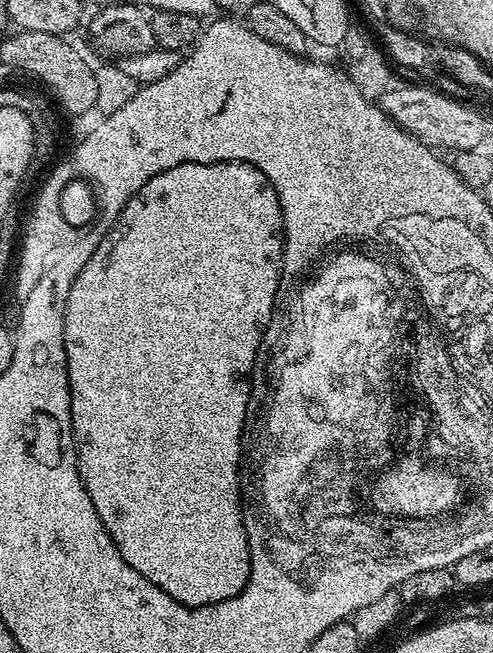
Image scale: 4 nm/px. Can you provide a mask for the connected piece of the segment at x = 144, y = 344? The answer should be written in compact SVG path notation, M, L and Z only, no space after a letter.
M227 160L226 162L214 162L213 164L203 164L202 162L186 162L182 166L174 166L170 170L162 170L162 174L154 174L142 190L135 192L126 202L126 206L120 211L120 218L112 225L108 235L103 236L94 250L90 254L90 262L82 266L82 274L74 278L70 286L70 294L66 298L66 310L64 311L64 349L66 350L66 366L68 367L68 389L72 399L72 439L76 441L76 468L80 471L80 477L84 483L86 494L90 494L90 502L94 502L94 510L98 510L98 518L102 526L110 534L114 546L126 558L142 578L154 582L174 602L184 604L187 608L201 608L210 606L218 602L226 602L234 598L246 586L250 578L250 546L246 538L246 526L244 525L244 510L242 507L242 441L244 438L244 419L248 409L248 393L250 391L250 377L252 368L256 365L256 355L260 349L260 343L264 337L266 326L272 317L272 311L276 305L276 291L280 285L280 267L284 265L284 215L280 209L280 199L274 190L274 186L258 170L249 164L243 164L237 160Z

